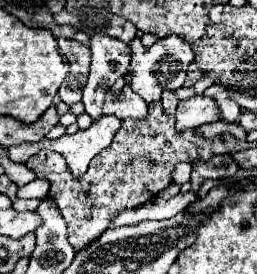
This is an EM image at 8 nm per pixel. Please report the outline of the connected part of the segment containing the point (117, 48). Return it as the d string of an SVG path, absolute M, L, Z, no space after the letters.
M92 35L88 47L92 53L92 63L88 81L82 89L82 103L86 113L92 119L98 119L102 117L104 95L118 77L124 77L132 51L126 43L106 35Z

